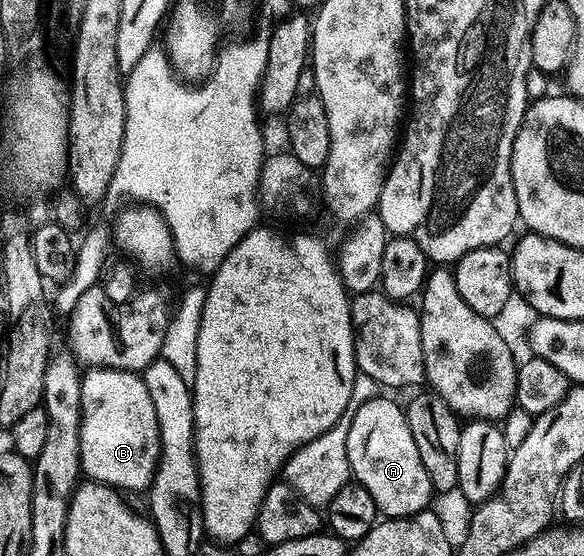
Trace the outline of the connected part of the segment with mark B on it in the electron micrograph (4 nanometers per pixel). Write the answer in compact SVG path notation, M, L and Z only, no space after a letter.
M90 368L80 380L79 394L79 461L82 474L92 482L125 489L148 488L158 467L160 455L160 429L157 413L150 400L142 376L136 372L111 368Z

